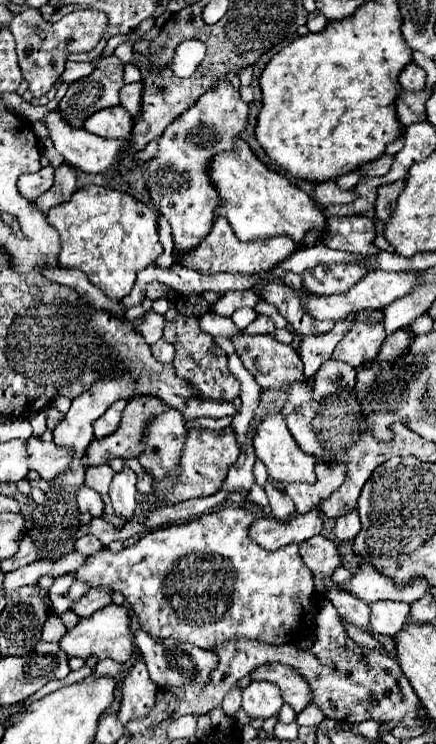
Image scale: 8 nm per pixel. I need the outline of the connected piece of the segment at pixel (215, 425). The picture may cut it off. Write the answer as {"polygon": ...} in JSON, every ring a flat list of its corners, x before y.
{"polygon":[[233,416,213,419,208,417,196,418,186,423,187,430,192,428,205,428,218,432,231,425]]}

